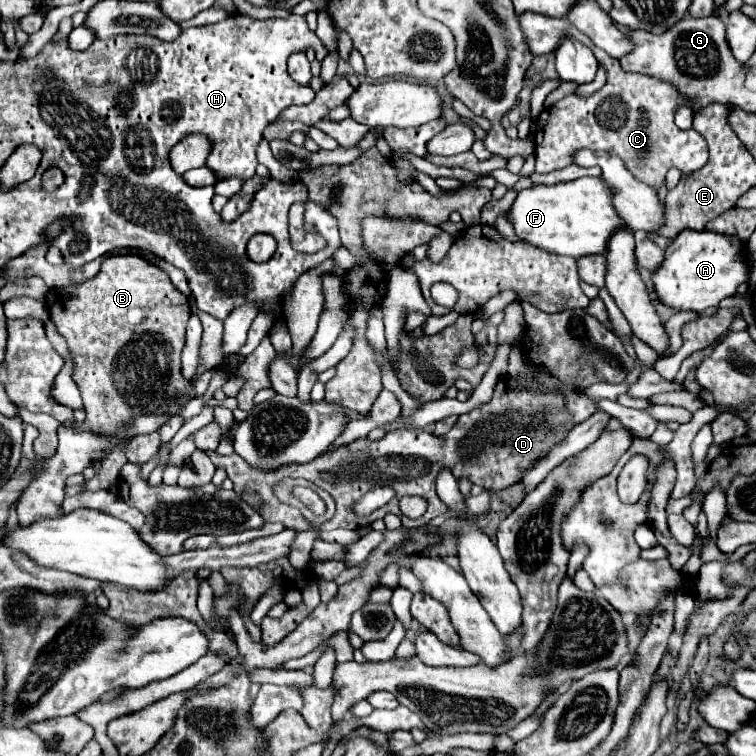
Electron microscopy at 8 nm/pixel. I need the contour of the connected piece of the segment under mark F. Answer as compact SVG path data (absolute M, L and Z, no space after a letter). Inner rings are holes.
M583 177L571 183L557 183L551 187L535 185L519 191L509 219L521 241L547 249L555 255L583 257L591 253L605 253L609 239L615 231L625 229L627 223L613 205L613 191L601 177Z

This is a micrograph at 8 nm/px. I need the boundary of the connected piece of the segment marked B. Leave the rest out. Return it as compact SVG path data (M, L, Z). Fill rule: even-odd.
M107 257L93 279L65 289L55 289L55 303L51 289L47 309L59 335L65 337L69 345L69 355L73 357L73 381L81 391L87 411L85 423L75 423L75 427L115 433L123 429L131 417L143 415L145 411L153 413L163 403L177 399L177 393L189 385L189 381L183 381L181 377L181 351L185 347L185 327L191 317L189 299L173 287L171 279L163 271L147 263L143 257Z

